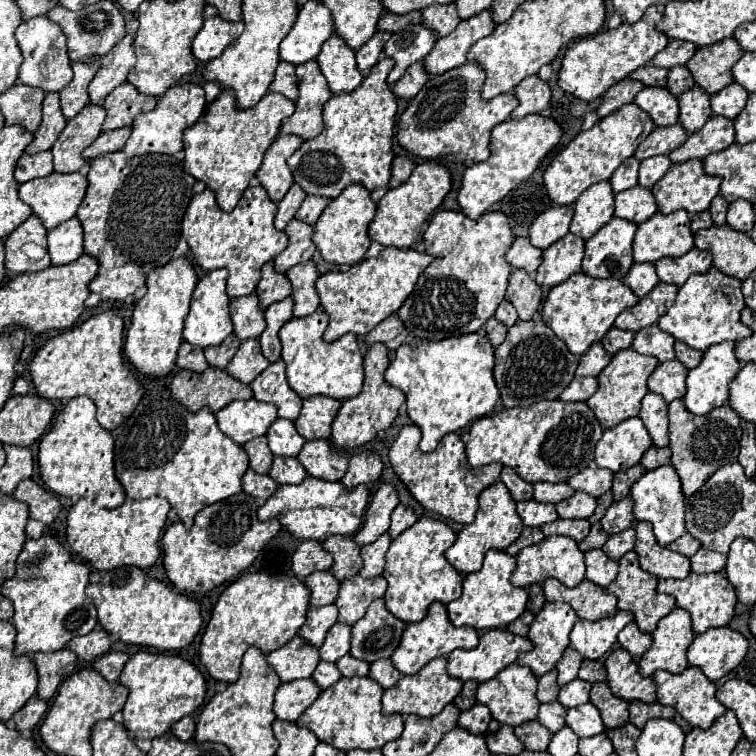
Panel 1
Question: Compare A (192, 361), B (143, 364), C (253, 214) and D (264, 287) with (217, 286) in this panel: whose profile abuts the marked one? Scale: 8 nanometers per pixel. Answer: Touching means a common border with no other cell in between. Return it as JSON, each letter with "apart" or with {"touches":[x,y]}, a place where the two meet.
{"A":{"touches":[194,344]},"B":{"touches":[188,311]},"C":{"touches":[226,278]},"D":"apart"}

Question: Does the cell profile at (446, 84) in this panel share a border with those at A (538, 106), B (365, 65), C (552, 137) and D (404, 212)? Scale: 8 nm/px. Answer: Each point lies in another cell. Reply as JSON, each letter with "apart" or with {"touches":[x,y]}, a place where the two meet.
{"A":{"touches":[517,102]},"B":"apart","C":{"touches":[490,139]},"D":{"touches":[433,160]}}

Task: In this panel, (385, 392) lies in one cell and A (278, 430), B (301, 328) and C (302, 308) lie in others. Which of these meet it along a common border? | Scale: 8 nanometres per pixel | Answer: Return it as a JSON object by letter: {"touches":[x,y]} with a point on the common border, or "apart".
{"A":"apart","B":{"touches":[362,384]},"C":"apart"}

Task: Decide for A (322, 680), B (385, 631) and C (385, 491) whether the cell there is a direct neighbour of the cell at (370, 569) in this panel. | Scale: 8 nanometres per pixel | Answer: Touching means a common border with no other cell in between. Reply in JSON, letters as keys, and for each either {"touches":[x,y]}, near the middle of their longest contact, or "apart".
{"A":"apart","B":"apart","C":{"touches":[375,539]}}

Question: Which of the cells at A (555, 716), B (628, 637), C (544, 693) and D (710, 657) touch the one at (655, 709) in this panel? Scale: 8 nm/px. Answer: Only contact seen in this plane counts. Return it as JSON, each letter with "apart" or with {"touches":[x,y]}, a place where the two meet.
{"A":"apart","B":"apart","C":"apart","D":"apart"}

